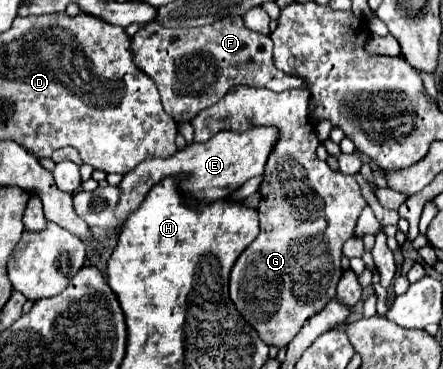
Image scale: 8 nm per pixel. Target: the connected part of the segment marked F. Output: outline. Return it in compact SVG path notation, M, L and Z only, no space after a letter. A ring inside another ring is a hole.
M230 16L222 18L210 26L202 28L162 28L156 22L146 24L142 30L138 30L132 36L132 50L136 66L142 68L158 86L158 92L162 96L162 106L176 122L180 120L192 120L200 110L216 104L232 86L252 86L252 88L268 88L272 92L282 92L290 88L306 88L304 80L298 76L290 76L280 72L274 66L272 60L272 40L266 34L254 32L244 26L242 16Z

